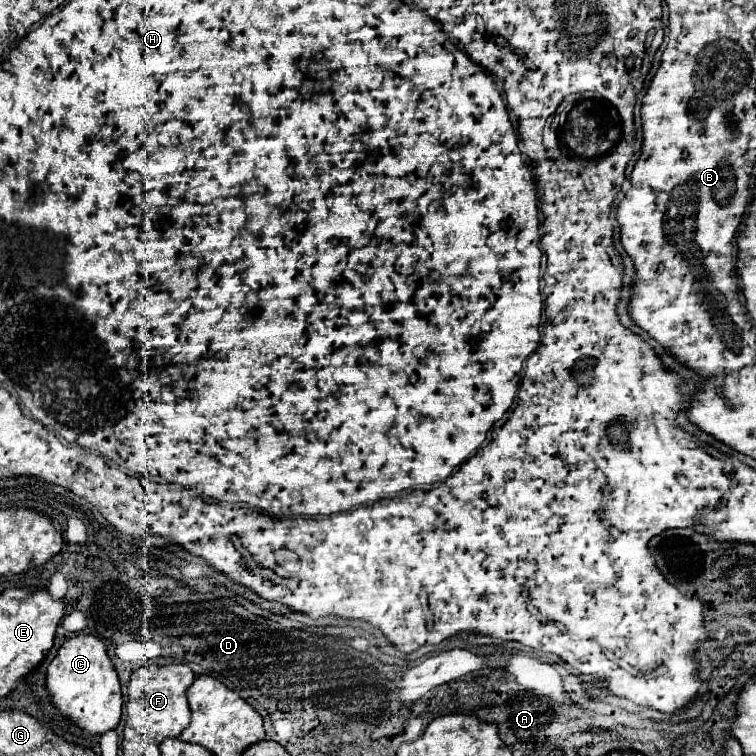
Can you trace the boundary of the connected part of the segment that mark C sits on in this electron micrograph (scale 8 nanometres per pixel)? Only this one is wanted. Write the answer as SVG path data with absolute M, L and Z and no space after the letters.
M75 634L63 642L47 668L47 690L59 712L91 734L105 734L121 720L121 682L107 656L105 642L93 634Z

